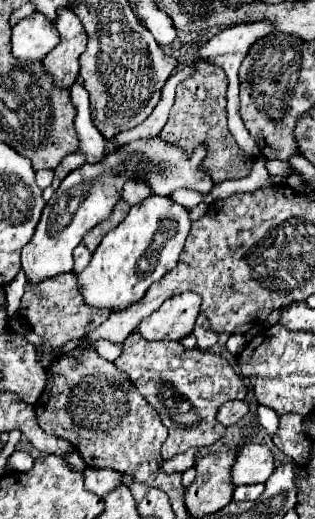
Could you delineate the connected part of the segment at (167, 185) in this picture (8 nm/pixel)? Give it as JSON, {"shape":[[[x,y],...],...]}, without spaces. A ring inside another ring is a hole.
{"shape":[[[158,137],[150,141],[140,141],[140,147],[144,149],[142,155],[130,155],[128,147],[120,147],[114,153],[108,153],[106,159],[102,159],[96,165],[90,165],[90,163],[82,165],[60,183],[60,187],[54,191],[54,195],[50,197],[50,201],[46,203],[42,211],[42,219],[36,227],[32,241],[24,247],[22,267],[26,273],[26,281],[30,285],[38,285],[40,281],[72,271],[74,247],[82,243],[82,237],[92,227],[96,227],[100,221],[104,221],[110,215],[128,179],[148,181],[152,185],[152,193],[158,193],[158,195],[170,195],[178,187],[210,193],[214,183],[210,181],[210,175],[204,173],[200,167],[206,155],[204,147],[198,147],[196,155],[192,155],[190,159],[184,157],[180,149],[170,147],[170,143],[162,143]]]}

